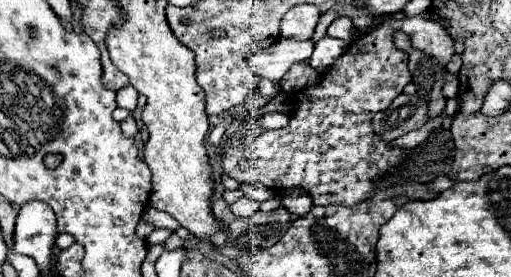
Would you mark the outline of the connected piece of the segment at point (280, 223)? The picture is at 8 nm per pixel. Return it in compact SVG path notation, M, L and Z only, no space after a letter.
M223 198L213 202L213 214L229 226L233 242L241 250L251 250L255 246L273 246L291 224L291 212L285 208L277 208L271 212L259 210L251 218L241 218L229 210L229 204Z

